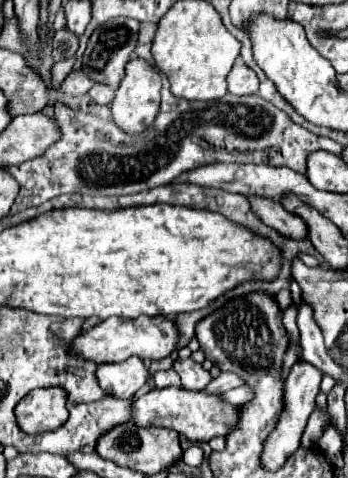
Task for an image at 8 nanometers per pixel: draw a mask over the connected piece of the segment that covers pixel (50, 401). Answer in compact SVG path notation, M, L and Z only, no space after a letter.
M58 387L34 389L22 401L18 401L16 409L18 427L24 433L46 433L54 431L68 419L66 409L66 391Z

